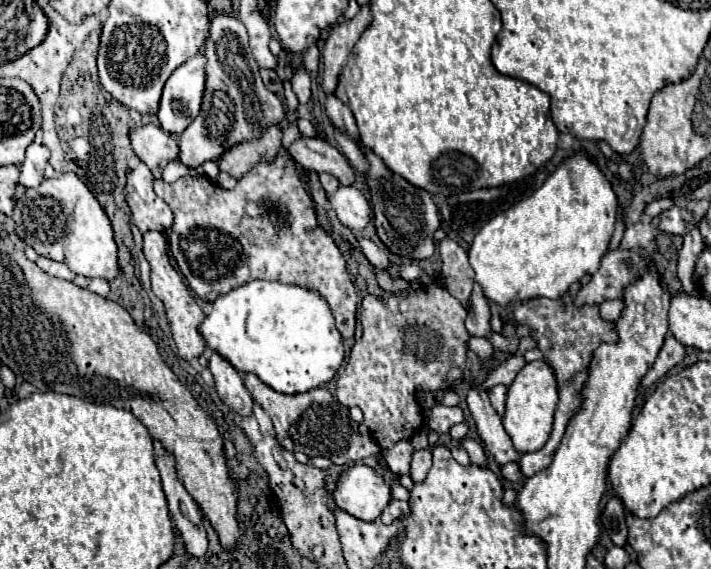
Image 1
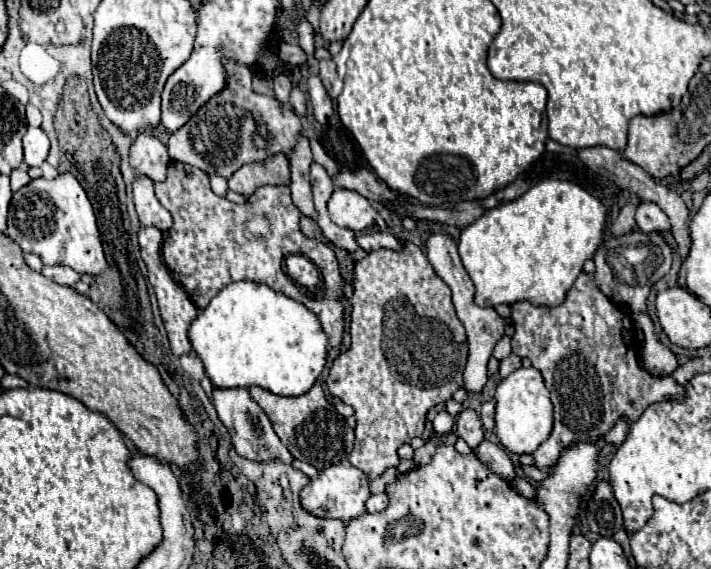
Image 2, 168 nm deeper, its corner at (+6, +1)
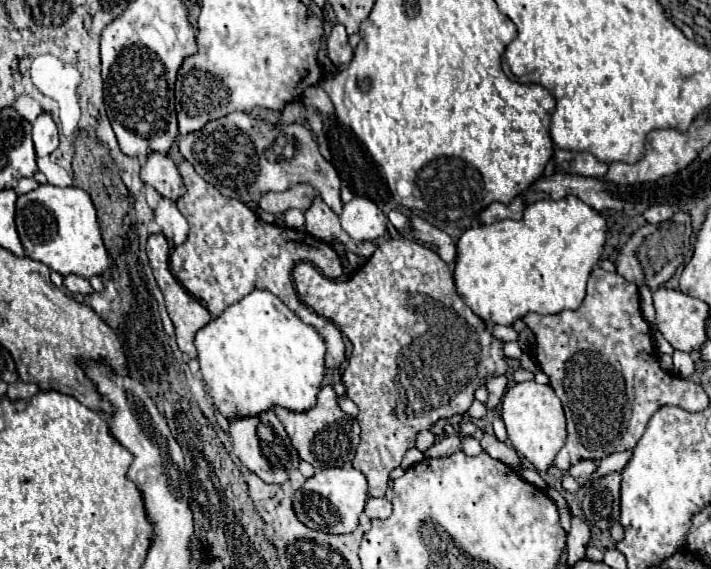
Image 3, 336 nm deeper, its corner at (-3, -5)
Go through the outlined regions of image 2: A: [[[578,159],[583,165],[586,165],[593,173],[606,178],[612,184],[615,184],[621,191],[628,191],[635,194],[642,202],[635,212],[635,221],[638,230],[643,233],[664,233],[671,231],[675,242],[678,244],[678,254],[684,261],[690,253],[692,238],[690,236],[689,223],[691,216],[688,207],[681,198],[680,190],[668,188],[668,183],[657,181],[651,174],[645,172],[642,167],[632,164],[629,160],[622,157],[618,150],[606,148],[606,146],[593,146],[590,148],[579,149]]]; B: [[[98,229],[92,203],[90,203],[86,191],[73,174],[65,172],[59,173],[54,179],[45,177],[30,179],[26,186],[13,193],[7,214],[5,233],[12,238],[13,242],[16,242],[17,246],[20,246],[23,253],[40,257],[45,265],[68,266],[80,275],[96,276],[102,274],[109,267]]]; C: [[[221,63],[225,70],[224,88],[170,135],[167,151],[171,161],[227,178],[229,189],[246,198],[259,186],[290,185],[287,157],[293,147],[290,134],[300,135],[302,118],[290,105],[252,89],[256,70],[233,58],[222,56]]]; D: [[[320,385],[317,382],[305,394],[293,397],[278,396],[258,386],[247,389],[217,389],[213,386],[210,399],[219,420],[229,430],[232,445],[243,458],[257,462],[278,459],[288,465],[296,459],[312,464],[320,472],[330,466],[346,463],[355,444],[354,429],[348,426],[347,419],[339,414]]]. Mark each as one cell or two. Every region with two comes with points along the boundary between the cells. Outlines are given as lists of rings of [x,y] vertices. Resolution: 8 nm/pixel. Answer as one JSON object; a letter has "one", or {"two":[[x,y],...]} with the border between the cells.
{"A":{"two":[[642,201],[648,200],[655,203],[667,216],[671,230]]},"B":"one","C":{"two":[[286,155],[283,152],[276,152],[264,160],[243,164],[227,179]]},"D":{"two":[[247,389],[249,396],[263,411],[271,423],[273,431],[294,459]]}}

